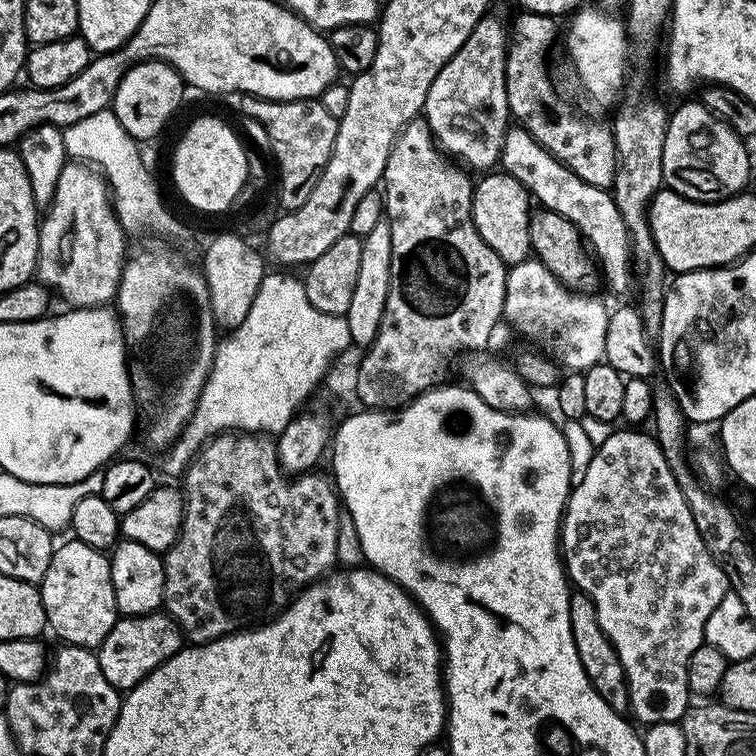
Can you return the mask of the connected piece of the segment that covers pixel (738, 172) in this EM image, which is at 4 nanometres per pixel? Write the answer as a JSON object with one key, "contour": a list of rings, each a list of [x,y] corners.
{"contour":[[[684,104],[668,118],[662,150],[664,184],[687,200],[697,202],[715,202],[739,193],[748,176],[748,152],[744,144],[731,123],[717,116],[707,104]]]}

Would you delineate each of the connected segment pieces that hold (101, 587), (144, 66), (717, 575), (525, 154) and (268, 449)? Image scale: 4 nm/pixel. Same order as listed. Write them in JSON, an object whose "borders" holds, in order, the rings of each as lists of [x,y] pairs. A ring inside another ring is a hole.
{"borders":[[[[68,538],[68,541],[61,548],[59,545],[53,551],[50,566],[38,587],[42,606],[46,610],[47,627],[53,628],[61,636],[61,641],[64,644],[77,644],[83,648],[99,649],[101,642],[106,638],[106,634],[110,634],[110,630],[115,626],[118,619],[114,586],[112,585],[112,565],[109,557],[96,548],[86,546],[81,540]]],[[[145,60],[144,63],[131,65],[125,71],[110,107],[133,140],[145,142],[154,139],[167,126],[168,119],[175,114],[184,96],[184,90],[184,80],[171,65],[163,60]]],[[[644,430],[624,431],[628,432],[612,431],[606,442],[595,448],[592,461],[586,469],[586,474],[583,475],[583,481],[573,487],[568,494],[568,505],[564,508],[564,518],[560,522],[562,559],[569,581],[594,602],[598,626],[604,631],[622,662],[624,681],[628,684],[630,712],[633,712],[644,726],[658,722],[674,724],[683,721],[684,714],[690,707],[690,693],[686,682],[686,666],[690,654],[694,654],[694,650],[698,650],[698,646],[704,643],[706,618],[714,614],[714,606],[722,602],[722,598],[730,589],[728,579],[724,577],[724,571],[718,566],[718,562],[714,562],[714,558],[706,550],[706,542],[702,534],[698,534],[698,526],[694,526],[694,514],[666,462],[664,452],[660,449],[655,435],[648,433],[647,436],[646,433],[640,432]]],[[[523,126],[509,127],[504,135],[504,150],[500,154],[499,163],[509,176],[522,182],[522,186],[534,197],[535,203],[536,200],[540,203],[538,205],[541,209],[562,214],[562,218],[579,228],[609,286],[616,292],[626,291],[628,279],[633,279],[634,276],[632,239],[616,205],[615,195],[611,191],[582,182],[578,174],[574,174],[562,161],[551,156]]],[[[230,431],[217,435],[193,457],[182,477],[185,525],[175,544],[162,556],[163,607],[175,620],[185,641],[208,644],[232,632],[259,626],[279,616],[308,585],[333,571],[337,563],[342,501],[333,481],[318,473],[313,470],[297,475],[291,484],[280,467],[275,439],[254,432]]]]}

